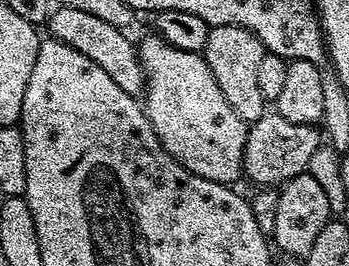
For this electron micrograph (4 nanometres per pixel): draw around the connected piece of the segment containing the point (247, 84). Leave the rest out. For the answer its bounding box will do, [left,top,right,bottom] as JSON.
[204,25,268,125]

